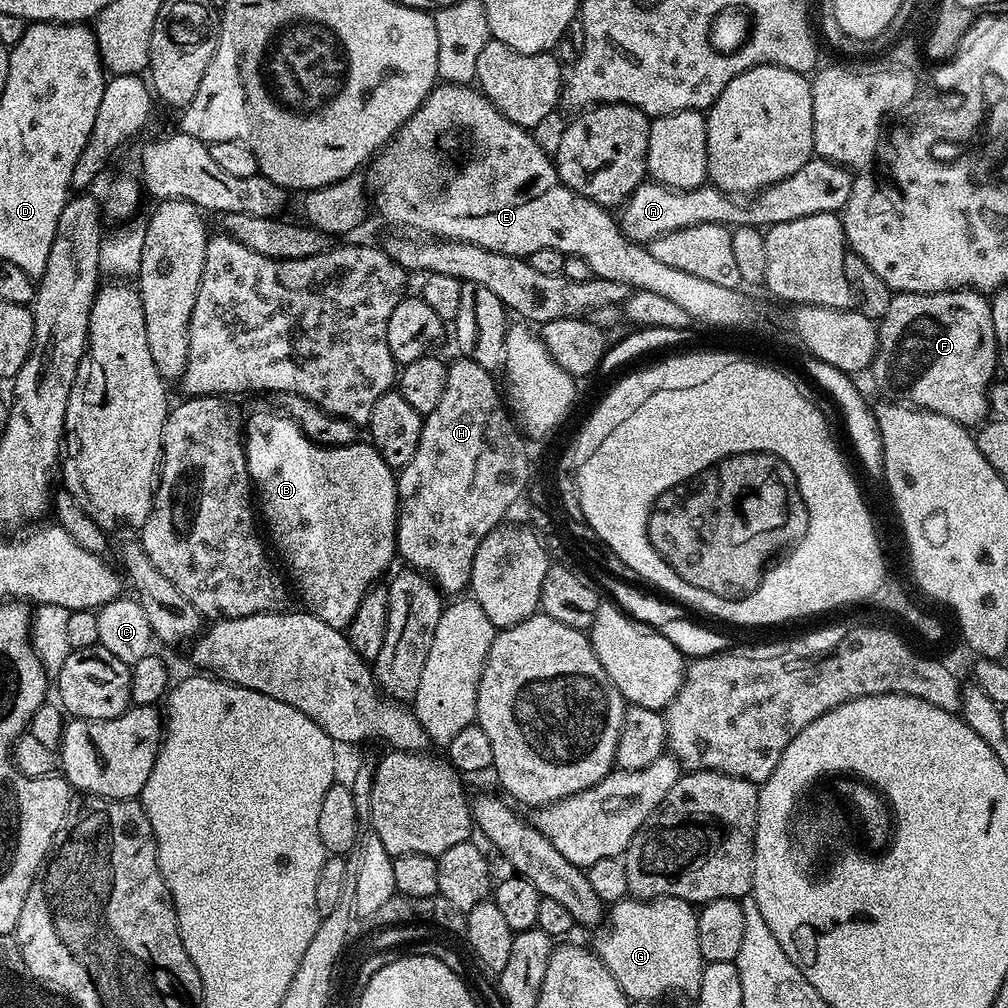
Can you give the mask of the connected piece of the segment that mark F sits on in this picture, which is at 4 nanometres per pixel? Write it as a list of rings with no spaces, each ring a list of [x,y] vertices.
[[[953,288],[951,292],[898,292],[890,302],[889,309],[878,324],[876,338],[876,353],[872,359],[870,375],[876,379],[876,384],[884,392],[889,392],[889,397],[899,398],[909,405],[922,408],[926,412],[937,412],[954,422],[965,426],[979,426],[989,419],[988,390],[994,383],[992,375],[998,372],[998,349],[994,338],[994,318],[989,297],[985,293],[974,288]]]

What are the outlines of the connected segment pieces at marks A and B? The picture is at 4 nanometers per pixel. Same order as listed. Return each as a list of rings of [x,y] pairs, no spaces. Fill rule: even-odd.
[[[813,158],[806,162],[806,166],[802,166],[802,170],[794,170],[790,178],[747,198],[737,198],[733,193],[723,192],[715,186],[677,192],[664,184],[645,182],[639,184],[624,201],[618,212],[618,223],[624,235],[643,245],[658,239],[662,234],[699,224],[749,224],[764,230],[773,224],[794,222],[794,218],[806,218],[810,214],[839,213],[848,205],[853,179],[853,173],[844,165],[835,164],[832,160]]]
[[[268,408],[258,409],[249,420],[247,417],[242,435],[248,477],[252,479],[263,527],[266,532],[268,527],[281,558],[288,563],[300,587],[303,607],[313,616],[322,618],[326,626],[347,629],[364,595],[398,556],[396,516],[400,512],[400,496],[396,493],[397,473],[371,443],[357,442],[337,448],[315,444],[291,415],[284,413],[283,416]]]

